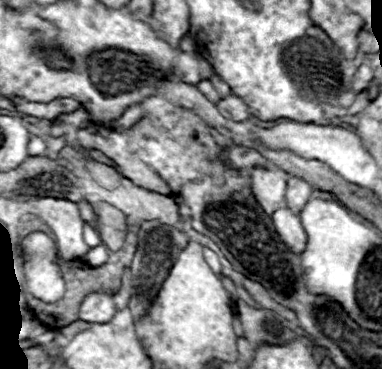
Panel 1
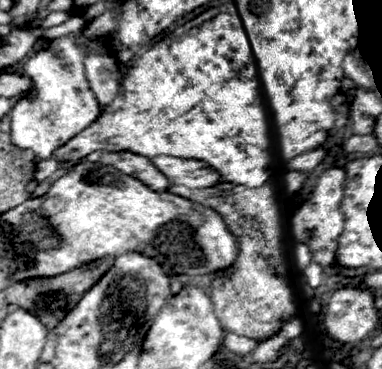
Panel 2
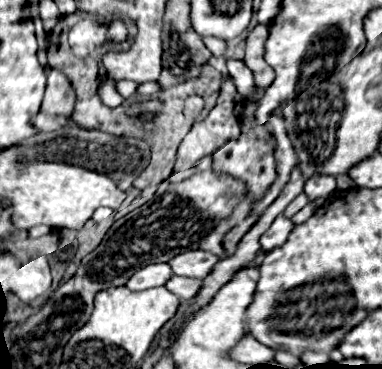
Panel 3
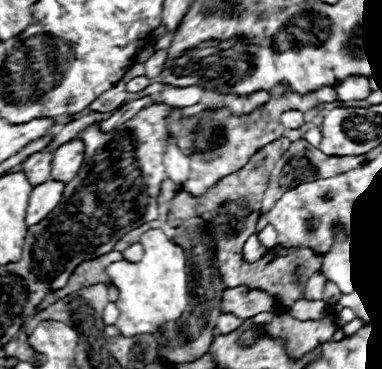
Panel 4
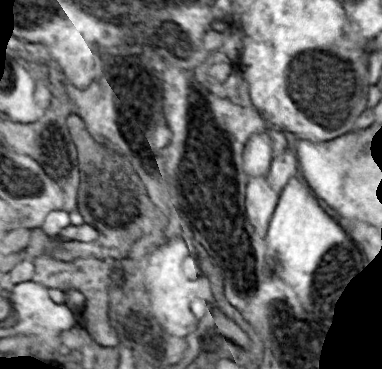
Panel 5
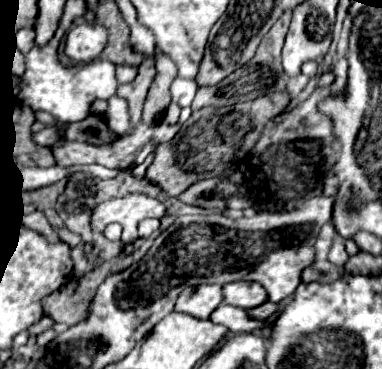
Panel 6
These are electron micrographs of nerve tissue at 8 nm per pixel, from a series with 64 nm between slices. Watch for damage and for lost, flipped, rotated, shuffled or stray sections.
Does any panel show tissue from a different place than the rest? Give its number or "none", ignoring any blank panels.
2

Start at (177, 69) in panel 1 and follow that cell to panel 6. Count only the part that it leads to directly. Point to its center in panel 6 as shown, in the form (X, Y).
(374, 245)

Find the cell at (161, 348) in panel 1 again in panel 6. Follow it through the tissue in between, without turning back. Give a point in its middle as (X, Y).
(129, 211)

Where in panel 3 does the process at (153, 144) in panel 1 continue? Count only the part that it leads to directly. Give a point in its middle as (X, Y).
(252, 156)

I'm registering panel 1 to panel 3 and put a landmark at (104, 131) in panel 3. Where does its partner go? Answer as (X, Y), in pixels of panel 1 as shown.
(131, 262)

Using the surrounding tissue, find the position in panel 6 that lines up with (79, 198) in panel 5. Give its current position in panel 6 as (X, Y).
(206, 110)

